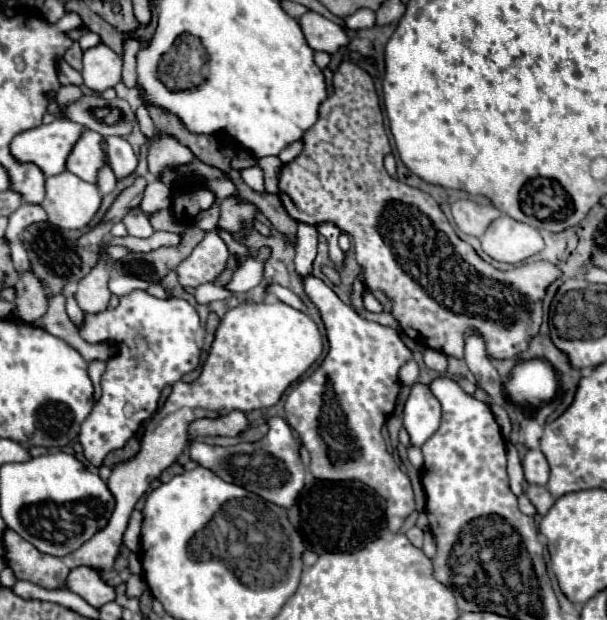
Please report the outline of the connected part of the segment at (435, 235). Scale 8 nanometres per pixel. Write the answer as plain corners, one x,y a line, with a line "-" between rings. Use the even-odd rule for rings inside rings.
344,61
338,71
334,73
334,95
330,95
322,107
320,107
320,117
316,121
314,127
310,127
310,131
306,131
302,135
302,143
304,143
304,149
302,153
288,165
282,167
282,173
280,173
280,201
284,205
284,209
288,211
288,215
300,223
308,223
308,225
318,225
318,223
324,223
324,221
332,221
334,225
340,227
340,231
346,231
348,235
352,235
354,239
354,251
356,251
356,261
358,265
362,267
362,275
364,275
364,281
366,281
366,287
370,291
382,291
394,305
392,305
392,315
394,319
400,323
400,329
414,341
418,341
420,345
424,347
430,347
430,349
436,349
436,351
442,351
444,355
448,357
456,357
456,359
464,359
464,339
470,331
476,331
482,335
484,343
486,343
486,355
490,355
490,359
510,359
522,351
526,351
526,347
530,345
530,339
534,335
538,335
540,331
540,325
542,325
542,301
544,301
544,295
546,295
546,289
562,277
562,271
550,263
550,261
536,261
536,263
528,263
528,265
522,265
522,267
516,267
516,269
510,269
510,271
500,271
496,267
492,267
490,263
486,263
468,243
464,243
452,229
450,221
446,219
446,215
442,213
442,209
438,207
438,203
424,191
416,189
416,187
410,187
406,183
400,183
398,179
392,179
386,169
384,169
384,155
388,155
392,149
390,149
390,143
388,143
388,137
384,133
384,119
382,119
382,111
380,111
380,101
378,101
378,95
376,95
376,89
374,89
374,81
372,77
362,69
358,67
356,63
350,63
350,61

